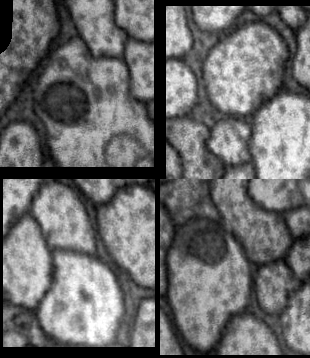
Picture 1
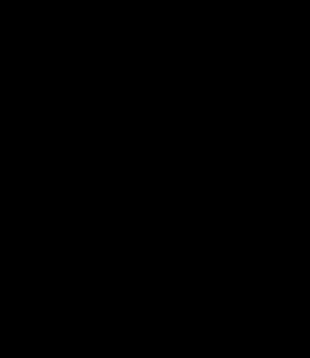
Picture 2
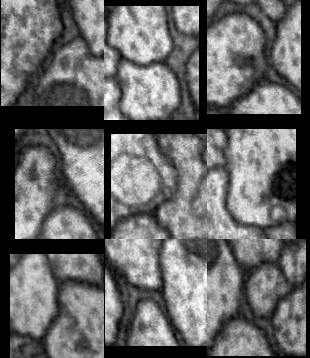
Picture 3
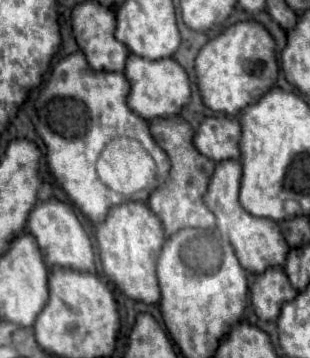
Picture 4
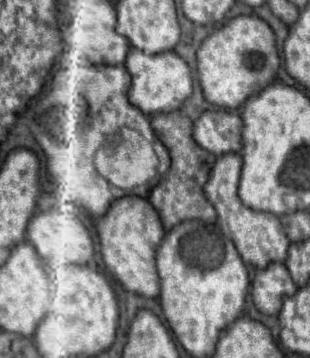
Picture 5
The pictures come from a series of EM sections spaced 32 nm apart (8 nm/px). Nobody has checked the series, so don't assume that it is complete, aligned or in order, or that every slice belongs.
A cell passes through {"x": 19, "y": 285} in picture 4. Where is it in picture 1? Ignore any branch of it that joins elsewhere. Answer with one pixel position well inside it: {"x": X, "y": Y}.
{"x": 24, "y": 264}

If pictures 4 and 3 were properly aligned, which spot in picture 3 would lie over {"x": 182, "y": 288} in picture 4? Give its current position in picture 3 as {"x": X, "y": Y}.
{"x": 184, "y": 276}

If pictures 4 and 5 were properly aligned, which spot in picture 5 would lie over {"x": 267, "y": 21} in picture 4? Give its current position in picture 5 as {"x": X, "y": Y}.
{"x": 268, "y": 13}

